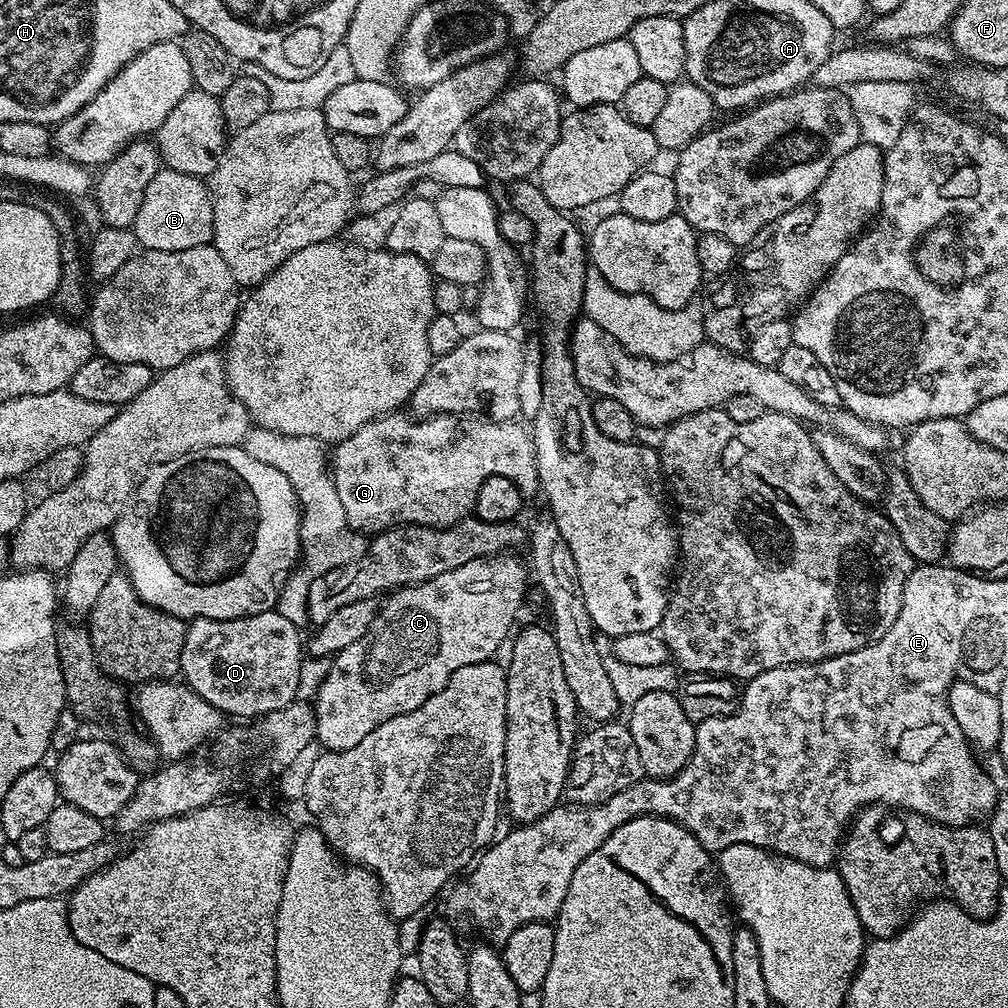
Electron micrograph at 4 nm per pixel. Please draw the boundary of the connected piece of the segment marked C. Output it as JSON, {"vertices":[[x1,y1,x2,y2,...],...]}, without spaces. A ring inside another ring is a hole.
{"vertices":[[516,554,486,556,483,560,466,562,466,566,458,566,458,570,446,570,433,580,395,589,381,603,366,634,358,638,354,646,346,646,346,650,336,653,332,669,317,690,314,707,319,747,329,752,345,752,350,746,358,746,358,742,362,742,370,730,382,726,382,722,418,710,426,698,446,686,454,670,492,660,500,643,509,639,508,627,515,622,524,604,524,591,530,585,529,569,521,560]]}

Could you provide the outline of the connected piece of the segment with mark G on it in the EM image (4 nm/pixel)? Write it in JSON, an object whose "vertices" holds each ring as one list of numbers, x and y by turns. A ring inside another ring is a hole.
{"vertices":[[397,410,389,412,387,416,374,418,362,426,358,426,358,430,354,430,354,434,350,434,350,438,339,441,333,447,336,449,331,449,330,471,332,473,332,481,334,482,334,490,338,490,338,498,342,502,342,510,346,510,346,522,355,532,361,534,369,534,368,532,379,534,388,531,389,528,398,528,409,524,417,524,418,526,426,526,427,528,448,528,452,524,456,524,459,520,465,519,467,512,464,511,467,508,468,511,475,509,478,486,482,486,482,482,486,482,486,478,490,478,491,476,510,478,526,498,532,498,532,495,537,495,540,492,540,479,538,478,538,470,536,469,536,451,532,445,532,437,529,429,525,425,523,428,520,422,490,420,481,418,476,414,452,416,449,412,423,418,413,418,408,414,403,416,404,414,403,411]]}

